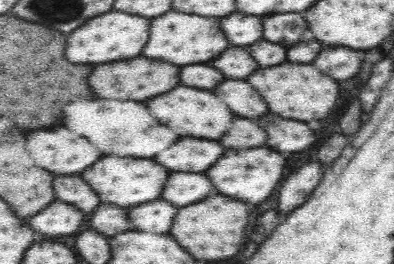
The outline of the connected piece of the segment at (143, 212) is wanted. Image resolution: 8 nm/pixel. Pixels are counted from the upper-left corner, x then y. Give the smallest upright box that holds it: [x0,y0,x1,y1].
[128,200,176,234]

